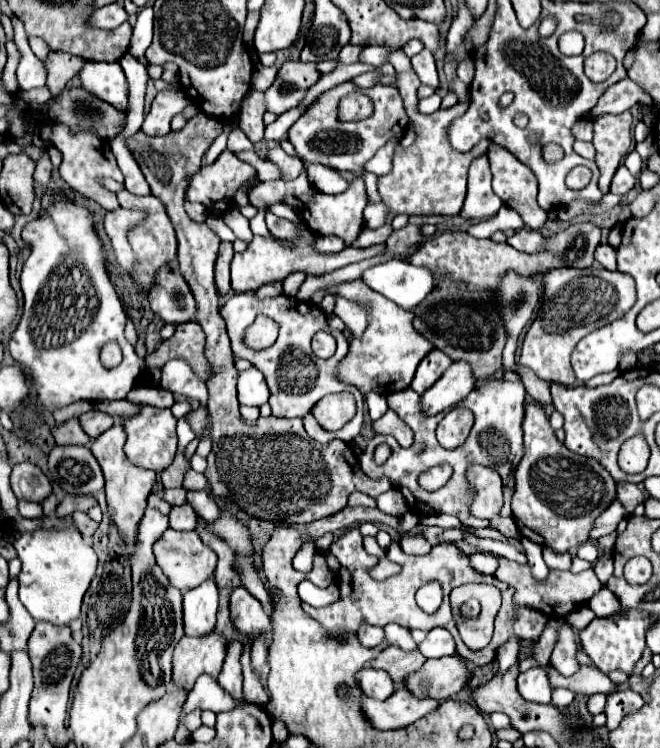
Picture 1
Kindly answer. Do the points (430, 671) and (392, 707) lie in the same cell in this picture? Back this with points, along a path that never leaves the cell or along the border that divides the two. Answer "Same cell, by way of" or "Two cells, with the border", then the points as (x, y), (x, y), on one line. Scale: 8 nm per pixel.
Two cells, with the border (403, 688), (405, 690), (408, 690), (410, 693), (412, 693), (414, 697), (417, 697), (418, 699), (430, 698), (439, 702)

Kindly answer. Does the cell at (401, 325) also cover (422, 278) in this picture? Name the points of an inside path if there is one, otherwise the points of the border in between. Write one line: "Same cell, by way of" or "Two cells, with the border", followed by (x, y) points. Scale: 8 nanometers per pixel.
Two cells, with the border (361, 279), (372, 291), (381, 293), (406, 311), (413, 311)

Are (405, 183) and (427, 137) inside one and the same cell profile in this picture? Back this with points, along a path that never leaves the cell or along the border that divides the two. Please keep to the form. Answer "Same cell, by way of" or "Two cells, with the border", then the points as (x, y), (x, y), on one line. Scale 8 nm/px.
Same cell, by way of (421, 176)

